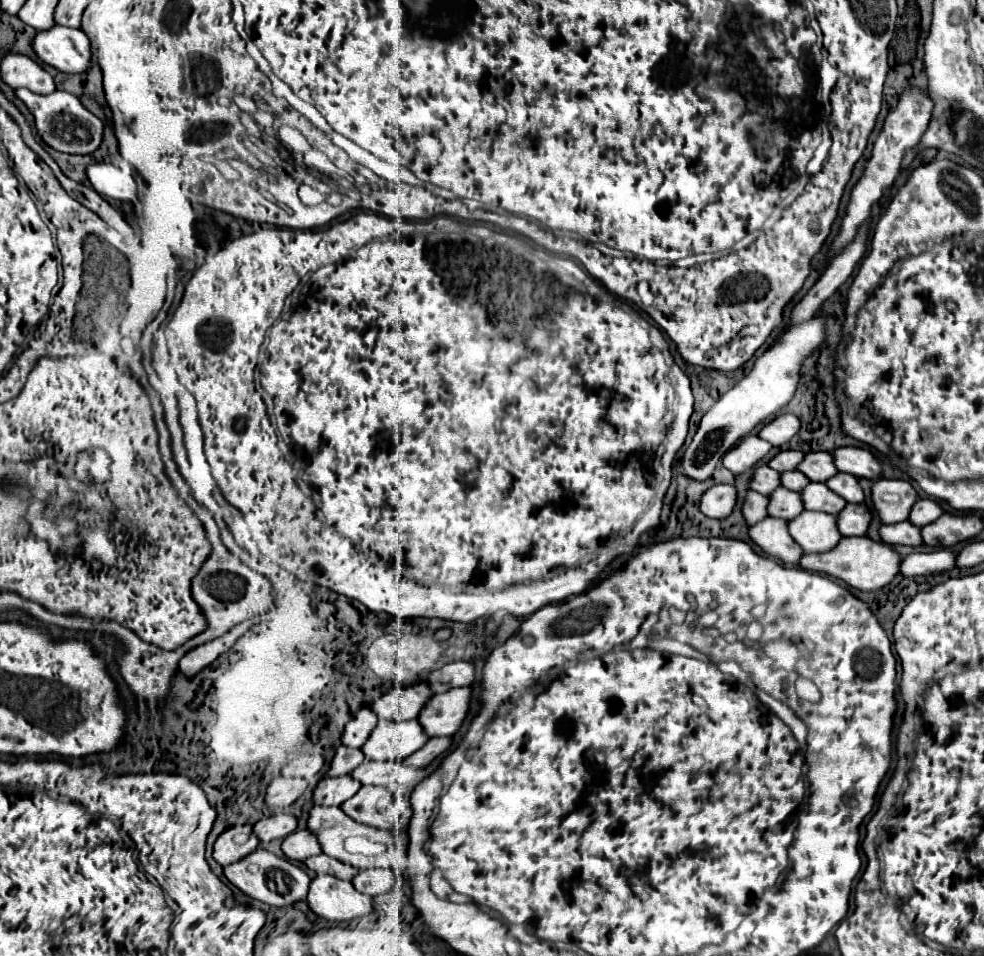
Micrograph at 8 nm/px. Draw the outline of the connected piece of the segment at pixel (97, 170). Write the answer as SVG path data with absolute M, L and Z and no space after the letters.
M97 162L87 166L87 178L103 198L123 202L135 202L139 198L139 184L129 170L117 168L107 162Z

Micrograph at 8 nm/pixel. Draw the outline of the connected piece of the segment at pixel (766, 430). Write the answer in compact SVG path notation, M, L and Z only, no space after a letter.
M781 414L781 416L777 416L775 420L771 420L769 424L763 426L759 436L773 446L783 446L799 432L799 428L801 428L801 422L799 422L797 416Z

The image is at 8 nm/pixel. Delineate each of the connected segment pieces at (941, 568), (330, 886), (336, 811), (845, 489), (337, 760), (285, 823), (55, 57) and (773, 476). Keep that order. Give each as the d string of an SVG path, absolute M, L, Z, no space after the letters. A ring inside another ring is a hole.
M937 548L933 552L915 552L901 562L901 574L905 576L941 574L953 568L957 568L957 552L949 548Z
M319 874L311 880L307 902L317 916L329 922L353 920L373 910L371 896L357 892L351 882L339 880L329 874Z
M313 806L307 828L317 836L325 854L329 854L345 864L351 864L355 868L383 866L387 854L391 854L391 850L393 850L393 844L389 844L389 852L385 852L379 858L365 858L359 854L345 852L343 840L347 836L365 836L367 826L349 818L345 812L341 812L339 806ZM335 818L339 818L339 820L335 822Z
M839 472L837 476L829 478L825 484L827 484L835 494L843 496L847 502L859 504L859 502L863 502L863 498L865 498L865 496L863 496L863 490L861 490L861 486L859 486L859 480L857 480L855 476L851 476L851 474Z
M339 746L335 752L335 758L331 762L331 768L327 772L327 776L343 776L343 774L351 774L353 768L357 768L359 764L365 762L365 754L359 752L359 748L345 748Z
M275 814L275 816L259 820L253 826L253 832L257 834L261 842L269 844L271 840L289 836L291 832L295 832L295 828L297 828L297 818L293 814Z
M55 26L39 32L33 50L45 64L65 74L83 74L91 68L91 40L83 30Z
M759 466L751 480L751 490L761 492L763 496L769 496L777 486L781 486L781 474L771 470L769 466Z

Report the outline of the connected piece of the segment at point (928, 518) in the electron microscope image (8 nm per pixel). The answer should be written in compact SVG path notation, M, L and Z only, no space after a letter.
M919 500L913 510L911 510L911 516L909 520L915 524L915 526L927 526L931 522L935 522L939 516L943 514L943 508L935 502L935 500Z

